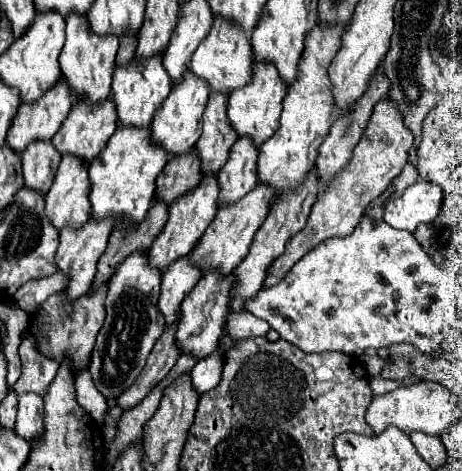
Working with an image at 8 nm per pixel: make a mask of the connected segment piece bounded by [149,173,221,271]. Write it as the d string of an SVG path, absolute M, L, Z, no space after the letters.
M209 173L205 175L199 185L189 191L189 193L183 193L179 199L175 199L169 207L169 219L163 227L163 231L157 235L157 239L153 241L151 249L149 249L149 261L151 265L159 267L161 271L165 271L165 267L169 263L173 263L175 259L187 255L195 245L197 241L201 239L201 235L205 233L207 225L213 221L215 217L215 211L217 211L217 197L219 197L219 183L217 183L217 173Z

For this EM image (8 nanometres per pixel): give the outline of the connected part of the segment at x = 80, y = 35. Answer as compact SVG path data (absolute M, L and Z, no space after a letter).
M71 11L65 21L67 21L67 39L59 57L59 65L61 65L63 75L69 79L75 97L87 95L91 101L101 101L109 97L113 69L115 69L115 55L119 49L119 37L93 33L93 29L89 27L87 15L79 15Z

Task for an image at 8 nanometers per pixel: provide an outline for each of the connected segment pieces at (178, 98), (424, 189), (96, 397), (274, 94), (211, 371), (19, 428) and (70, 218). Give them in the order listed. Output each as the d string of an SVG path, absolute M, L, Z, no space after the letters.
M185 71L185 77L181 79L181 83L175 83L169 97L163 101L163 105L155 111L153 123L151 123L151 131L153 131L153 139L165 147L167 153L171 155L181 155L185 151L189 151L197 139L201 137L201 123L203 123L203 111L207 107L207 99L209 99L209 83L205 83L205 79L193 75L193 71Z
M417 181L407 191L385 205L385 221L395 227L413 233L419 223L431 223L441 209L443 191L429 183Z
M83 367L83 369L77 373L75 389L77 389L77 403L79 403L97 423L103 423L109 405L107 405L105 397L103 397L103 395L97 391L97 387L93 385L93 379L91 379L91 373L89 373L87 367Z
M269 61L255 63L251 81L245 87L241 87L239 91L233 91L229 95L229 111L227 113L229 113L229 121L231 121L233 129L239 135L251 135L255 145L261 147L261 143L265 143L273 135L273 131L279 123L281 103L283 103L285 93L287 93L287 85L279 77L277 67Z
M217 348L211 355L203 357L201 363L197 363L191 371L193 375L193 387L199 393L205 393L209 389L213 389L221 380L223 370L222 351Z
M37 393L19 395L15 431L27 441L33 441L43 431L43 397Z
M63 155L53 185L45 195L51 223L61 229L65 225L81 227L91 217L89 203L91 183L87 165L77 155Z

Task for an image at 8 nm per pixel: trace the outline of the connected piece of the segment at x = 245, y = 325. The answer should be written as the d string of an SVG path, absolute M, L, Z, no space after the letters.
M247 311L229 313L225 319L225 331L229 339L247 339L247 337L265 337L265 333L271 327L257 319L255 315L249 315Z

